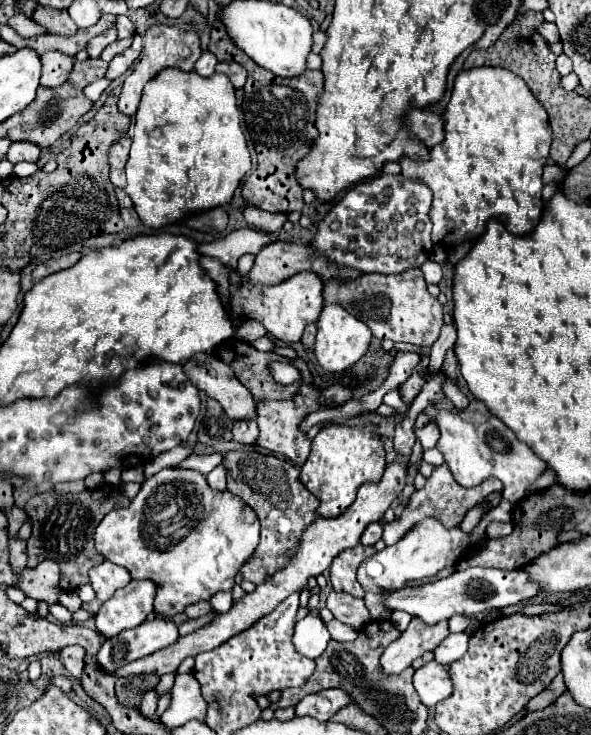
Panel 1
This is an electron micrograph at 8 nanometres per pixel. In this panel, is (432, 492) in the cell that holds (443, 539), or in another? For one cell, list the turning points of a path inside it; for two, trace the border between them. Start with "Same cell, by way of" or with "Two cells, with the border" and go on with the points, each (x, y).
Two cells, with the border (412, 528), (418, 522), (424, 521), (428, 518), (433, 518), (437, 521), (440, 521), (441, 525), (445, 526), (445, 529), (452, 529), (458, 527)

